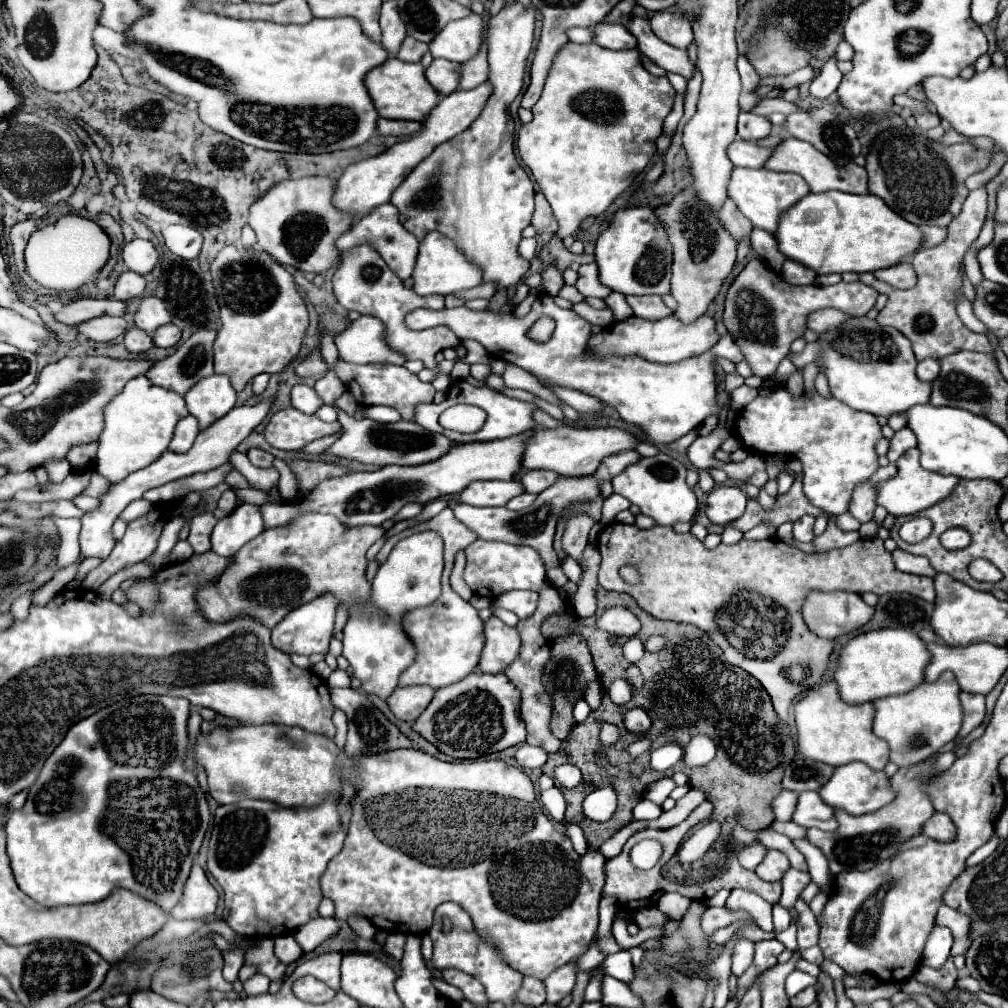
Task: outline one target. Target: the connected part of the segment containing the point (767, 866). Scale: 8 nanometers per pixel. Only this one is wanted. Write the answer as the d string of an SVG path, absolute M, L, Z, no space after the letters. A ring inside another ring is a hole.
M769 850L763 862L755 868L757 876L767 882L779 882L787 870L789 870L789 860L779 850Z

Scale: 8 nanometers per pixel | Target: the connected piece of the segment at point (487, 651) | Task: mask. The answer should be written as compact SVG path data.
M491 616L485 622L485 636L487 636L487 644L481 652L481 660L477 668L487 674L499 674L519 656L519 648L521 648L519 632L517 628L503 624L497 616Z

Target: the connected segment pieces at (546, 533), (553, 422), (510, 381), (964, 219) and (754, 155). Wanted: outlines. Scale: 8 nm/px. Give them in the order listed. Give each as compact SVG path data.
M619 452L615 456L605 458L599 468L595 470L593 476L583 476L583 478L559 476L559 480L551 488L541 492L529 508L519 510L519 512L507 510L507 508L475 508L475 506L469 506L469 504L457 504L453 508L453 512L455 512L455 518L461 520L467 528L471 528L481 540L499 540L499 542L507 542L507 544L525 544L525 546L535 548L541 554L541 558L545 560L545 564L549 566L549 578L551 578L553 586L557 590L561 590L567 584L567 576L561 568L561 560L559 560L557 552L553 550L553 536L555 536L557 520L561 518L563 510L571 504L595 502L595 498L601 494L599 482L611 480L613 476L623 472L623 468L639 462L639 458L641 458L639 452Z
M539 408L533 412L533 418L537 420L537 424L539 424L541 428L555 429L563 424L561 421L553 418L553 416L549 416L547 412L539 410Z
M507 364L505 368L505 374L503 374L503 380L505 380L505 386L507 388L521 388L521 390L527 390L527 392L533 392L535 396L551 402L551 404L557 404L557 396L547 388L543 386L531 372L527 374L527 370L515 366L515 364Z
M981 186L969 192L969 198L963 204L963 210L949 224L949 236L943 244L933 248L923 248L913 256L913 268L919 276L919 282L909 290L897 290L885 282L879 282L873 274L860 274L860 281L867 286L873 286L877 292L885 294L889 302L879 312L877 322L883 326L897 328L905 338L911 340L917 360L925 358L945 358L959 350L973 350L993 354L993 346L985 334L971 332L957 316L957 292L961 292L961 262L973 240L979 236L983 228L983 220L987 214L987 188Z
M735 140L727 148L727 156L733 162L733 166L747 166L747 168L763 168L765 162L771 158L771 154L773 148L763 148L747 140Z

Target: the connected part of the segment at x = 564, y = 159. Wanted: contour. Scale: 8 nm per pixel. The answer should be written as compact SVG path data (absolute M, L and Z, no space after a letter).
M565 44L551 70L549 70L549 76L547 76L547 82L545 82L545 88L543 88L543 94L539 98L539 102L533 106L533 120L529 124L523 124L521 130L519 130L519 138L517 138L517 148L519 148L519 156L521 160L525 162L525 166L531 170L535 182L539 184L539 190L543 192L543 196L547 198L547 202L551 204L553 208L553 214L559 222L559 230L557 230L557 236L559 240L565 240L567 236L573 236L577 230L579 230L579 224L587 218L587 216L601 216L613 202L619 194L623 194L635 180L635 174L643 172L645 166L649 164L649 160L653 158L653 154L657 152L657 138L661 134L661 128L663 128L663 122L667 118L667 114L671 112L673 108L673 100L675 100L675 90L673 86L669 84L667 78L657 78L653 74L649 74L641 60L639 60L639 50L631 48L631 50L605 50L601 48L599 44Z

